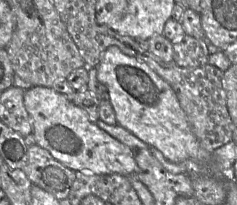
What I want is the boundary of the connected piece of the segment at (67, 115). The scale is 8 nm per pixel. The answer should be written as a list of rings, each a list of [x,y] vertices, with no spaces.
[[[32,86],[25,90],[23,102],[31,119],[36,144],[66,167],[97,175],[120,174],[129,177],[138,172],[130,148],[91,122],[87,113],[63,94],[51,87]]]

